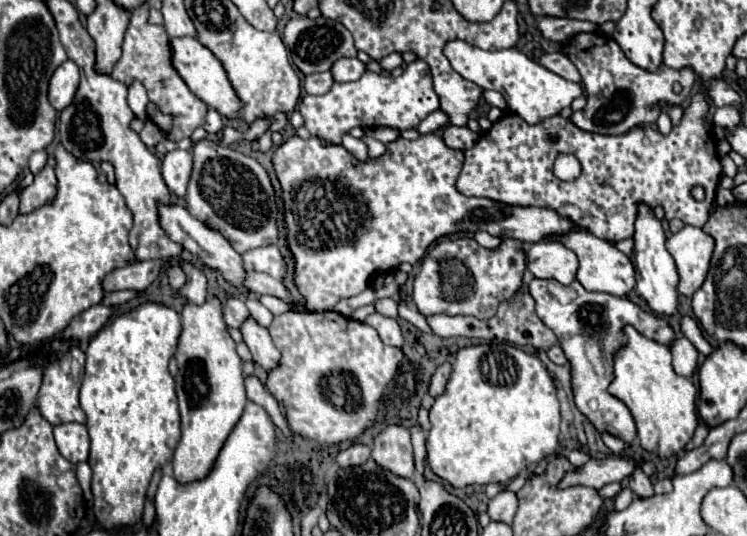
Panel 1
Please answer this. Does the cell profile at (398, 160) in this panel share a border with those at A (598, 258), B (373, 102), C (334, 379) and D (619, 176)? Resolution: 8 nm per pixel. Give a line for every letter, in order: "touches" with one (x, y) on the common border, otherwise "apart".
A: touches (568, 232)
B: touches (324, 141)
C: touches (319, 311)
D: touches (507, 203)

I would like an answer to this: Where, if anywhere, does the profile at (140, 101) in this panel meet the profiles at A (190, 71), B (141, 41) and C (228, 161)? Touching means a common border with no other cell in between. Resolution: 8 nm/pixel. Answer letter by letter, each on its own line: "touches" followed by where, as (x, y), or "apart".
A: apart
B: touches (143, 87)
C: apart

